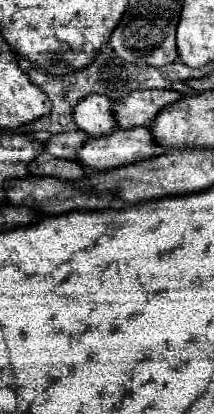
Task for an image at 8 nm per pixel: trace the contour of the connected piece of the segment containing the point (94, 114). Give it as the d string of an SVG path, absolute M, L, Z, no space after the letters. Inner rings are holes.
M90 94L88 98L82 98L76 104L76 112L72 112L72 118L76 126L88 136L110 134L112 130L116 130L112 102L102 94Z

